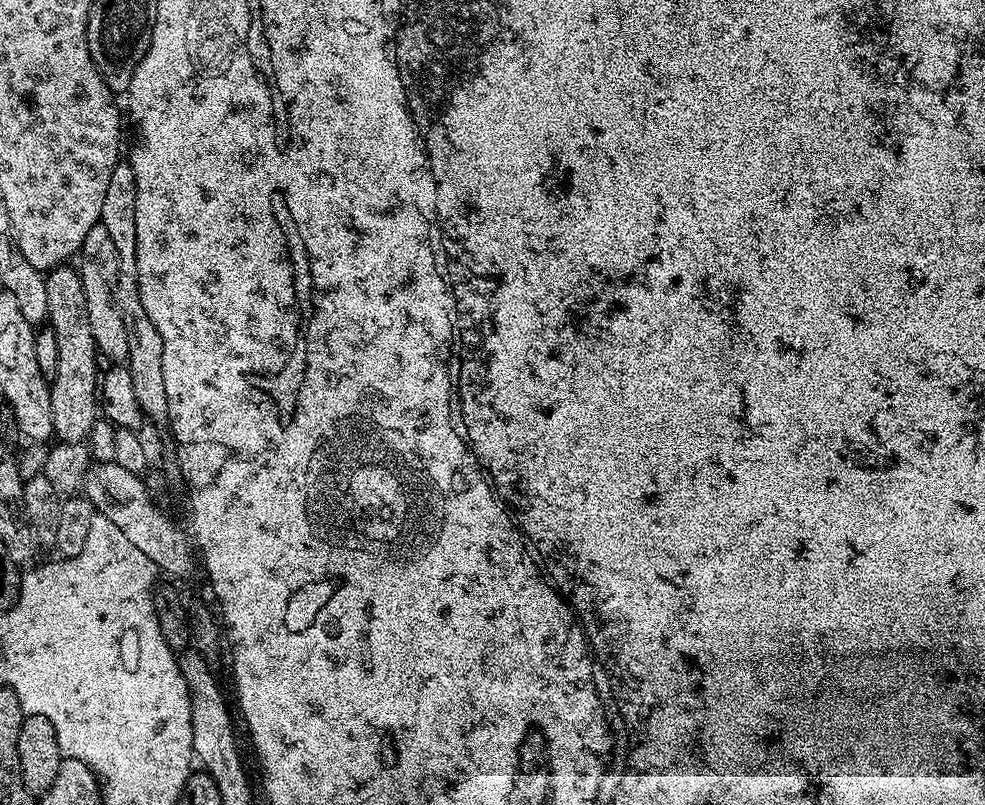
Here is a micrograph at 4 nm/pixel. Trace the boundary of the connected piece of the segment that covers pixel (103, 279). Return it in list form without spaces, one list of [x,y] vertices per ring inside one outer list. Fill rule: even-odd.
[[[102,223],[94,225],[86,234],[86,242],[82,242],[78,253],[78,271],[82,278],[82,290],[86,290],[86,307],[90,314],[90,331],[94,334],[96,351],[108,362],[124,362],[128,358],[126,342],[126,326],[122,326],[122,318],[118,318],[118,310],[114,302],[114,290],[118,278],[118,250],[114,250],[114,241]]]

